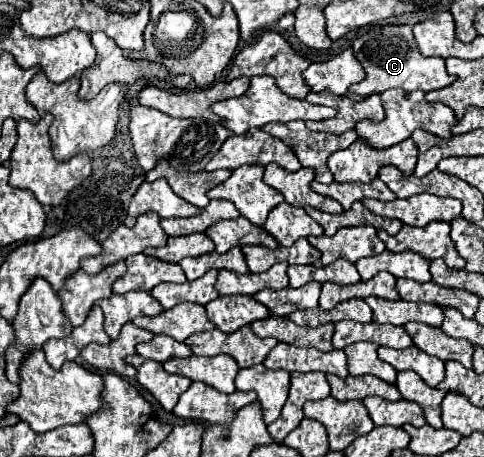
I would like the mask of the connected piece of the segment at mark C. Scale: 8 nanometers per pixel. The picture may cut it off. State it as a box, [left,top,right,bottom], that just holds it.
[350,25,454,97]

